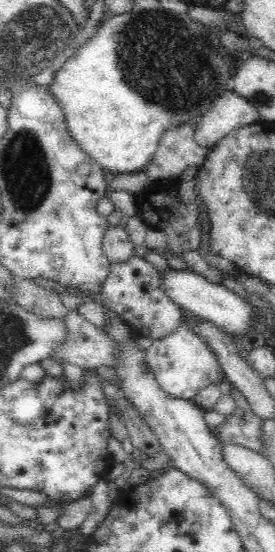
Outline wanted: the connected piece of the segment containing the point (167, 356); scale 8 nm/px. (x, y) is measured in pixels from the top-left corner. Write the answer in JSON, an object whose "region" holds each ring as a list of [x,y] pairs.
{"region":[[[182,317],[179,326],[171,334],[145,343],[145,347],[146,364],[154,372],[157,383],[167,394],[178,399],[191,400],[202,388],[217,384],[224,378],[215,353],[197,333],[193,332],[185,317]]]}

